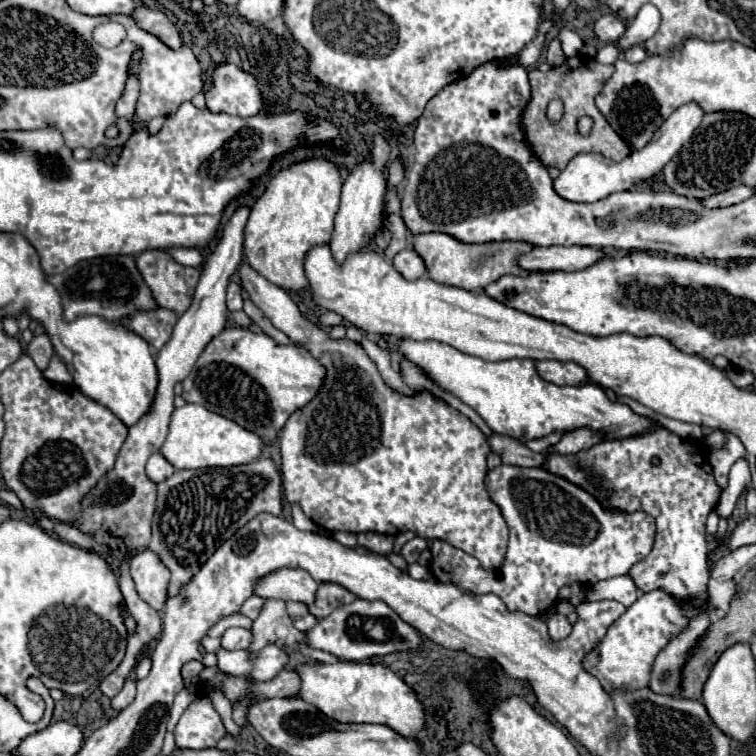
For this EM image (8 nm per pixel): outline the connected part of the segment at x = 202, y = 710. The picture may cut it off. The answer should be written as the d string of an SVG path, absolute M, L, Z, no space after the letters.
M199 696L181 716L175 726L175 742L179 748L215 748L225 736L223 722L217 710L205 696Z

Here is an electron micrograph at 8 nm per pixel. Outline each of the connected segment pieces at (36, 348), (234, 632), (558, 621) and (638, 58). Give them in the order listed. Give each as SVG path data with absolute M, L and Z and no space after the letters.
M43 334L43 336L37 336L31 340L31 344L27 346L27 354L33 358L33 362L37 364L39 370L45 370L53 356L53 346L51 346L49 338Z
M229 628L225 634L223 634L223 642L221 646L227 648L227 650L239 650L239 648L247 648L251 644L251 630L245 630L245 628Z
M555 614L555 616L547 622L547 626L549 626L549 636L551 636L553 640L563 640L563 638L567 638L569 632L571 632L571 624L569 624L567 616L561 616L561 614Z
M633 46L633 48L627 48L625 52L625 60L627 62L643 62L647 58L647 52L643 46Z

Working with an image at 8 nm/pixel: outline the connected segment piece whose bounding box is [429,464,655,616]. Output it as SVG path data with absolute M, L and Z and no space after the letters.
M499 464L497 468L489 470L485 476L485 488L491 500L501 508L507 526L509 526L509 550L503 566L499 570L483 570L477 558L453 548L443 540L433 540L431 544L431 574L441 582L451 582L461 586L473 594L497 594L505 606L515 612L525 612L529 616L539 616L545 608L557 604L557 592L565 584L579 582L581 586L589 588L599 580L607 580L613 576L627 574L633 564L643 560L655 542L655 518L643 512L611 512L601 508L601 504L587 494L583 488L549 474L543 468L523 470L521 466L507 466Z

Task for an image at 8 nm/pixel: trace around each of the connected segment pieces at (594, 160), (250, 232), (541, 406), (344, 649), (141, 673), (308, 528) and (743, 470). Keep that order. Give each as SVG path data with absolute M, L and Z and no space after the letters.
M691 102L685 104L681 108L677 108L663 124L661 128L653 134L651 142L643 148L643 150L635 150L633 154L629 154L627 158L623 158L621 162L613 162L609 158L605 158L603 154L577 154L565 170L561 170L559 178L555 180L555 192L571 202L597 202L607 198L613 192L623 192L633 188L639 182L647 182L653 176L657 176L663 166L681 150L681 146L693 136L695 128L699 126L703 118L703 110Z
M323 156L281 168L257 198L245 226L245 256L251 268L281 288L291 292L305 290L307 278L303 272L303 258L313 246L331 240L339 194L341 174L337 166Z
M411 338L399 340L399 352L421 368L433 382L437 382L441 390L471 406L493 432L507 434L517 440L543 438L555 430L569 432L579 426L591 426L591 430L603 428L607 430L607 440L611 440L645 434L651 426L655 426L655 422L631 412L629 406L611 402L597 384L587 382L581 386L557 386L543 380L531 360L487 362L435 340L415 342Z
M355 598L355 602L347 606L339 606L339 610L333 610L327 618L319 618L317 624L305 632L305 642L311 648L335 654L341 660L361 662L373 656L385 656L399 650L415 650L421 646L421 636L413 626L403 622L395 614L395 610L391 610L385 602L379 600L369 602L363 598Z
M143 654L143 656L139 658L135 670L133 670L133 672L135 672L135 678L137 678L137 680L145 678L145 676L149 674L149 670L151 670L151 658L149 658L149 654Z
M297 504L291 506L291 516L293 516L293 524L295 524L299 530L305 530L305 532L317 532L317 530L319 530L317 524L313 524L313 522L301 512L301 508L299 508Z
M739 458L731 470L729 470L729 482L727 488L721 494L721 500L717 504L717 514L723 518L729 518L737 498L741 496L743 490L747 490L751 486L751 474L749 474L749 462L745 458Z

